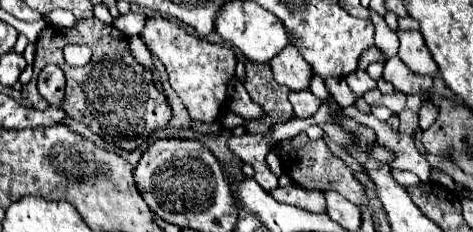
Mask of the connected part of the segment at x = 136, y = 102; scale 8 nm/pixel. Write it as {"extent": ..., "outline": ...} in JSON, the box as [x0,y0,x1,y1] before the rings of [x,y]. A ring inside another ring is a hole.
{"extent":[21,17,171,151],"outline":[[[95,17],[89,21],[79,21],[75,29],[65,29],[57,25],[47,25],[37,41],[37,53],[33,63],[33,79],[25,85],[21,95],[31,103],[33,109],[43,111],[47,101],[37,91],[37,77],[45,65],[59,65],[67,77],[67,93],[65,105],[67,117],[79,123],[85,123],[95,135],[103,139],[107,147],[121,149],[121,151],[141,151],[147,149],[149,133],[163,129],[171,121],[171,107],[161,95],[155,85],[151,71],[141,67],[129,53],[127,37],[115,29],[113,25],[105,25]],[[67,43],[79,43],[91,47],[91,61],[85,67],[69,67],[63,61],[63,47]],[[117,123],[117,125],[115,125]],[[125,127],[129,131],[125,131]]]}

